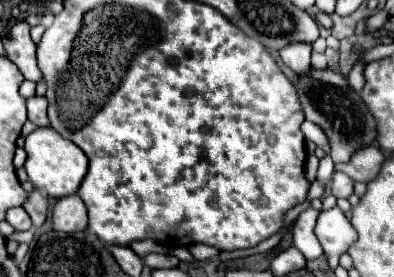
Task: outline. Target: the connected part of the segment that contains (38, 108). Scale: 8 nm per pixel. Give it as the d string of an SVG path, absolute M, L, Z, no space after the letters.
M33 96L27 100L27 120L31 120L35 126L49 126L47 118L47 100Z

